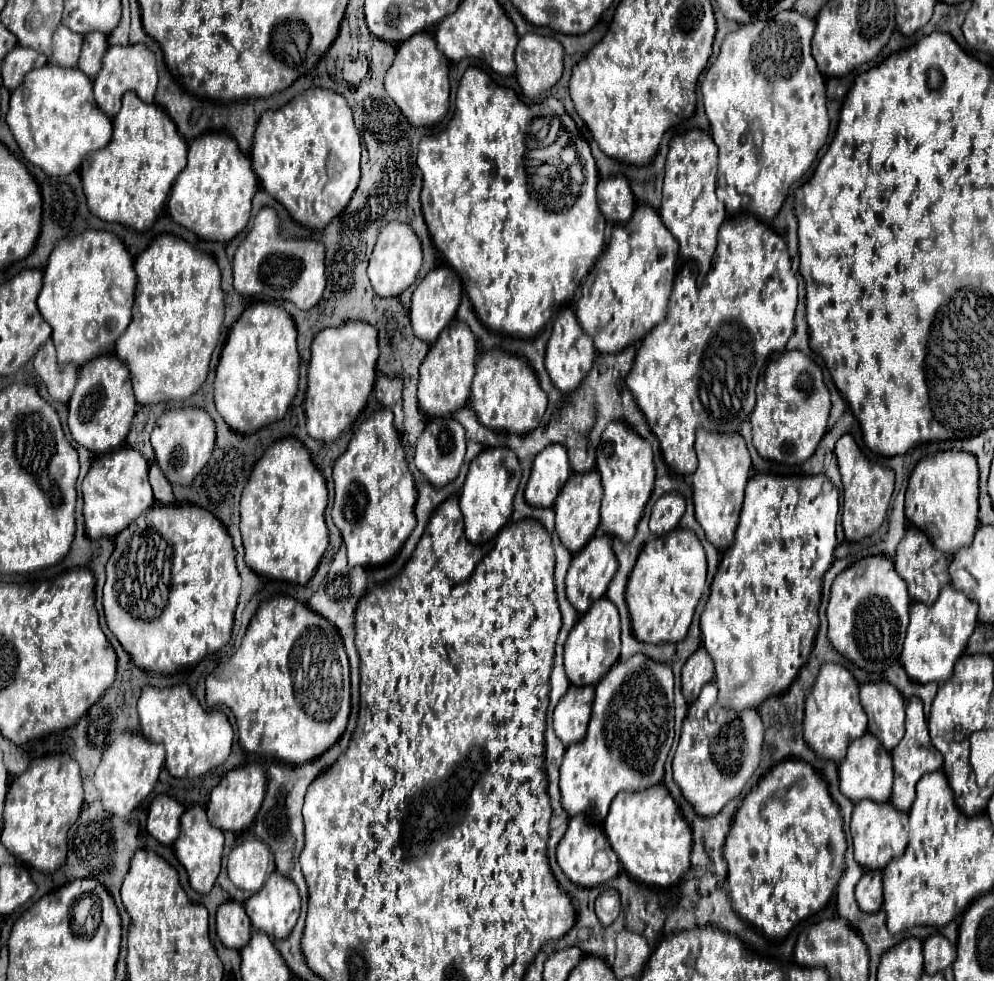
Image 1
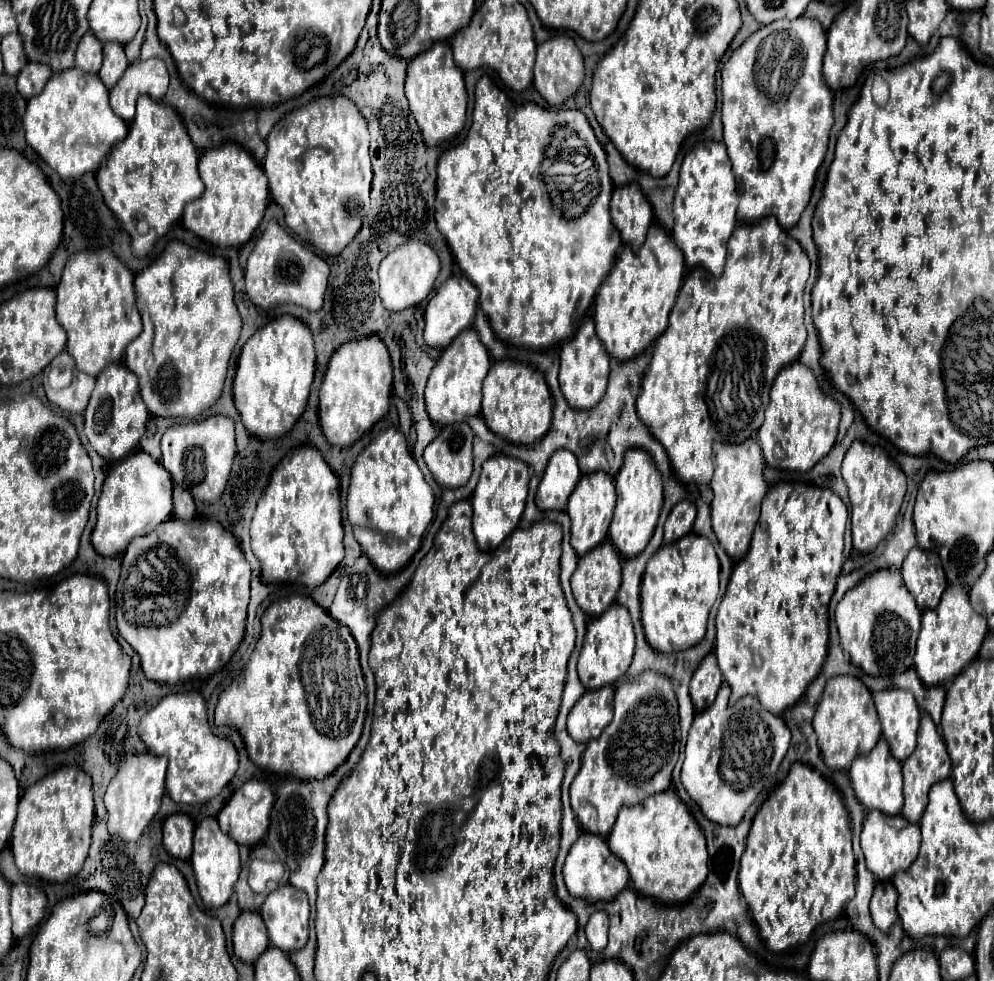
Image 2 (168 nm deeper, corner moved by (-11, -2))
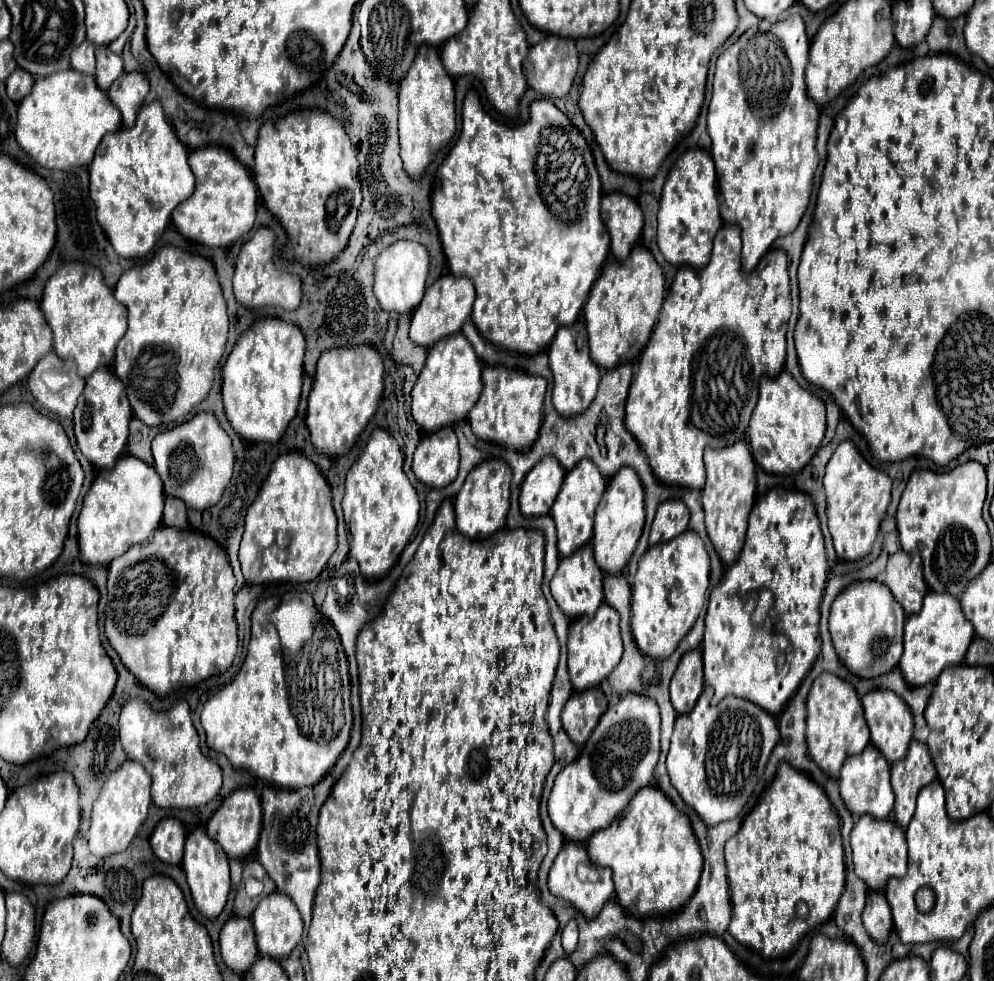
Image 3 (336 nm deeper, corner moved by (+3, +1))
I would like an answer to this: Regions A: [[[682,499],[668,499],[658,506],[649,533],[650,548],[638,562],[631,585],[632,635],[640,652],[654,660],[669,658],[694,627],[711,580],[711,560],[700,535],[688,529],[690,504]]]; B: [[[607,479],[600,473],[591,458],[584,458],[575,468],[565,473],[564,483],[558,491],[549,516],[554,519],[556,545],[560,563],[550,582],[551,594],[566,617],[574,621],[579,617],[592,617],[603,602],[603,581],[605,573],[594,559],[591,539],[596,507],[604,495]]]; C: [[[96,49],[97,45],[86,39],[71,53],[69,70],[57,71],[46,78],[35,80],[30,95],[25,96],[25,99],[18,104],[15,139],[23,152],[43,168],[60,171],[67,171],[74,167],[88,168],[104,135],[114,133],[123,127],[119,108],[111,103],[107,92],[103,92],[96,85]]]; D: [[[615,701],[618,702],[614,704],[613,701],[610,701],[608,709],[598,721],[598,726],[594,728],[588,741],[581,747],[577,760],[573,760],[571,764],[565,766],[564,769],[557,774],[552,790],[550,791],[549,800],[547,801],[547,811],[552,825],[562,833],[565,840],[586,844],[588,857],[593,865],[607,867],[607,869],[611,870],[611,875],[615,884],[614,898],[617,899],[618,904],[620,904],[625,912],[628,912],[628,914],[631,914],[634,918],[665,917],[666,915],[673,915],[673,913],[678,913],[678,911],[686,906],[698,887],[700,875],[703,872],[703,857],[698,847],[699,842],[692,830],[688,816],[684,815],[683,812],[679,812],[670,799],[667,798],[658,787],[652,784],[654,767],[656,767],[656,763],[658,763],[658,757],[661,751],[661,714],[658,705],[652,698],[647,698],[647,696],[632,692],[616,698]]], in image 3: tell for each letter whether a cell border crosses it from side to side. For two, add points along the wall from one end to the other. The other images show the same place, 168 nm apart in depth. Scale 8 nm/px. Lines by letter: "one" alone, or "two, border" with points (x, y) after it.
A: two, border (687, 529), (665, 542), (650, 545)
B: two, border (589, 542), (574, 550), (560, 557)
C: two, border (71, 68), (83, 73), (94, 76)
D: two, border (651, 784), (642, 787), (623, 811), (586, 843)

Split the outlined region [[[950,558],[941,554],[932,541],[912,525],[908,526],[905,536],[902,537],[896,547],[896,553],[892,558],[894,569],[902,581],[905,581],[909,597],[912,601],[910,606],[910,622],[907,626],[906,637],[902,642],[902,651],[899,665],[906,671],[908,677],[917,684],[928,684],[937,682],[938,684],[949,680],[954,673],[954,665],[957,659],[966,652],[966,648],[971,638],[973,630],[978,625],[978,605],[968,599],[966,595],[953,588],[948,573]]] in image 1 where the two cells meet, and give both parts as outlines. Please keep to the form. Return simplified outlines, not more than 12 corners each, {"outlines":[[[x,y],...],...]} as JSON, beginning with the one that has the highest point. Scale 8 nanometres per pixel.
{"outlines":[[[908,526],[892,558],[911,601],[927,606],[951,583],[950,560]],[[945,585],[912,602],[899,665],[917,684],[949,680],[978,605]]]}

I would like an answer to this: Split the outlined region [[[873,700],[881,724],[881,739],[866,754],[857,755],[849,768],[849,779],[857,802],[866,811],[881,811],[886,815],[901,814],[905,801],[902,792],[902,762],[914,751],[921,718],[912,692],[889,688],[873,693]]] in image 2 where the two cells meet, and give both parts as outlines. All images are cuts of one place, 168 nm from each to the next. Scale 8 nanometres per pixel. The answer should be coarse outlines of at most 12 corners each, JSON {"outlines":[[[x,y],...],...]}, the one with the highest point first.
{"outlines":[[[912,692],[873,693],[881,738],[903,762],[921,718]],[[881,738],[848,774],[866,811],[901,814],[902,762]]]}

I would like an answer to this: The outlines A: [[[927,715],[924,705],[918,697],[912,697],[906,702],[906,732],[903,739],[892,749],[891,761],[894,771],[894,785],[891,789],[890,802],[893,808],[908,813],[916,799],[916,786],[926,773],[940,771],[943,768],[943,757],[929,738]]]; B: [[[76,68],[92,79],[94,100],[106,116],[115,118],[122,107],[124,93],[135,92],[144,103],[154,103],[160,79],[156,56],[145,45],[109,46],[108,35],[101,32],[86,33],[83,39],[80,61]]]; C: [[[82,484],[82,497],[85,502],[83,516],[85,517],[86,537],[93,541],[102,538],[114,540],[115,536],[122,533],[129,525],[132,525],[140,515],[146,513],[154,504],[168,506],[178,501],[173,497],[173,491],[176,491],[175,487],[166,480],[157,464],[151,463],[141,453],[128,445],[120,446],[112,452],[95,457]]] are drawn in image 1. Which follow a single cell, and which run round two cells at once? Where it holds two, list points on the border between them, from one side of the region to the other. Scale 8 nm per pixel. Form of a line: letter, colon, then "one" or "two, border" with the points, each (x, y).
A: one
B: two, border (110, 46), (104, 53), (101, 68), (94, 77), (94, 80)
C: two, border (151, 463), (147, 478), (156, 503)

